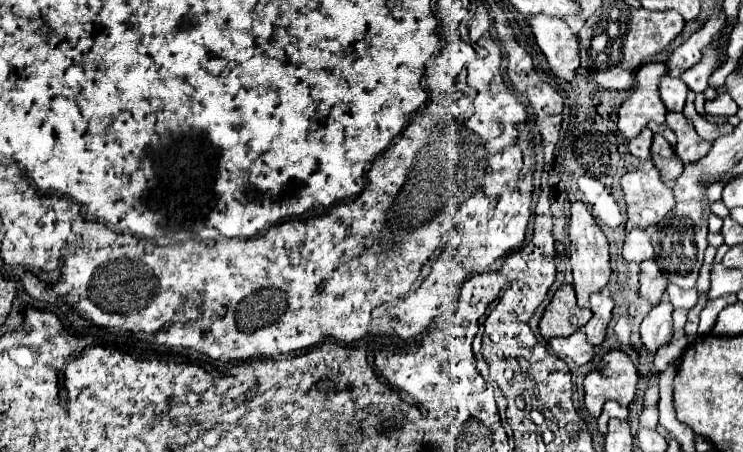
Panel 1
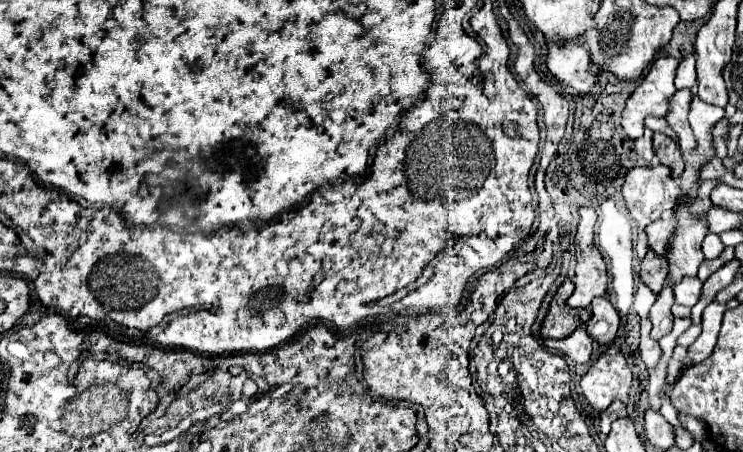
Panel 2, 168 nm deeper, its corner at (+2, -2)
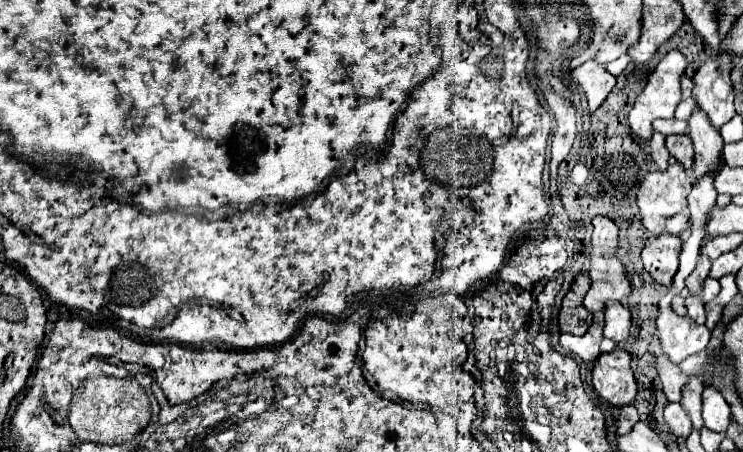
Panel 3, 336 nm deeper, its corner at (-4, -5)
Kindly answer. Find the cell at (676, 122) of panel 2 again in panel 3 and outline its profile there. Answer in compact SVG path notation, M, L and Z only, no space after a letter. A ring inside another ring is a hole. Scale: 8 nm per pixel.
M698 108L688 118L688 126L690 126L690 138L694 142L694 152L696 152L694 166L692 166L696 182L702 176L718 176L718 172L724 166L720 132L712 128L704 112L700 112Z

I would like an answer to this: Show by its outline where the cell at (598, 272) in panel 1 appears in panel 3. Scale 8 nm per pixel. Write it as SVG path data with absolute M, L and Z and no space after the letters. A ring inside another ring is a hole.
M596 216L592 220L594 224L594 234L592 234L592 266L590 266L590 276L592 276L592 286L584 298L586 310L592 314L602 312L608 300L622 300L630 294L630 280L626 274L624 264L616 258L618 252L618 226L606 218L606 216Z

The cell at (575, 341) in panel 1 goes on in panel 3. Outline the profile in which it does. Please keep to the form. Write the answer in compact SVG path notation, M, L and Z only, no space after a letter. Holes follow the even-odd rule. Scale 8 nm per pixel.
M596 318L596 322L588 328L584 336L574 336L574 334L562 334L560 336L560 346L576 356L580 356L584 362L594 362L600 356L600 342L602 342L602 326L604 322Z

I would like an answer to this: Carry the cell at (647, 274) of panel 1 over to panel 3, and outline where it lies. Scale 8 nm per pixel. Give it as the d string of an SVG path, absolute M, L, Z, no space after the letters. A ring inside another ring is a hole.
M662 232L660 236L652 236L646 240L642 250L642 262L648 274L662 286L670 286L672 278L678 270L678 256L682 250L680 234Z

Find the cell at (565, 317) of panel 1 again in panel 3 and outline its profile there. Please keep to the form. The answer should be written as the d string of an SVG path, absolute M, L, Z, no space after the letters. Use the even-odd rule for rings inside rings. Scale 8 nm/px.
M582 272L574 280L570 292L564 296L562 310L560 310L560 330L562 332L582 336L590 328L592 312L588 312L582 304L588 288L590 288L590 274Z

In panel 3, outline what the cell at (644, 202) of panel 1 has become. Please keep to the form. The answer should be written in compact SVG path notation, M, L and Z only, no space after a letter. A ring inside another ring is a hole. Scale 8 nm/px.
M676 162L664 172L650 172L638 190L638 206L642 224L650 234L662 234L666 220L682 212L688 202L686 196L692 190L692 178Z

